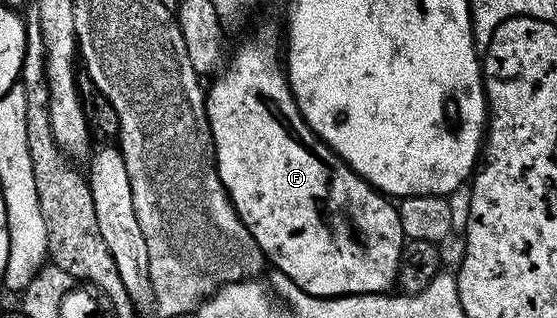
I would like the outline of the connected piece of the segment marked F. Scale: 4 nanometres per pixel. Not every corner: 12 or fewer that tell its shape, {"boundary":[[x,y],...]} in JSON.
{"boundary":[[266,19],[207,91],[216,171],[315,298],[388,294],[400,211],[304,123]]}

